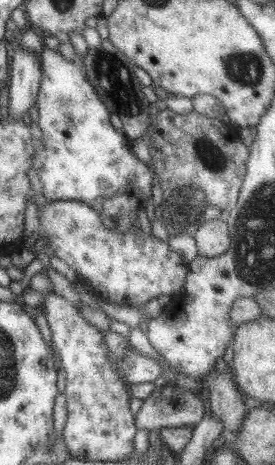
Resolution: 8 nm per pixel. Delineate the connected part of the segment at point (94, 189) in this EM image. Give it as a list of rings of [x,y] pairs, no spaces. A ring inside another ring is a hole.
[[[44,46],[38,53],[41,79],[36,97],[39,113],[38,127],[42,133],[45,161],[37,163],[37,175],[42,183],[42,193],[47,201],[80,201],[93,208],[107,223],[114,223],[125,214],[133,214],[129,228],[139,228],[136,213],[150,194],[150,187],[155,181],[153,169],[135,158],[129,149],[130,139],[117,131],[109,122],[109,111],[95,93],[93,86],[86,80],[82,66],[76,61],[63,57],[57,50]]]

